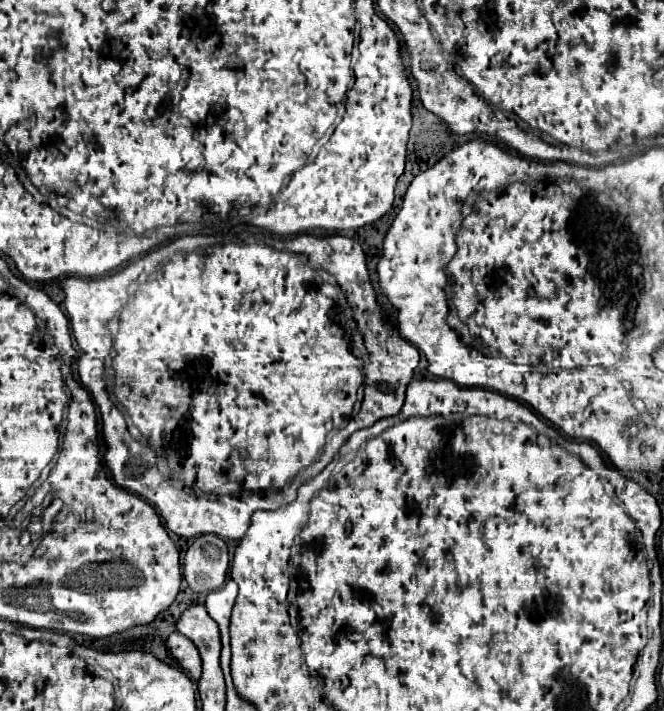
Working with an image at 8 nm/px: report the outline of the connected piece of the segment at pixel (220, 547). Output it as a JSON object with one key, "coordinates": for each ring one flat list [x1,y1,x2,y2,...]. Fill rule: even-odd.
{"coordinates":[[215,534,197,536,185,552,183,576,193,592,213,592,223,586,230,567,225,542]]}

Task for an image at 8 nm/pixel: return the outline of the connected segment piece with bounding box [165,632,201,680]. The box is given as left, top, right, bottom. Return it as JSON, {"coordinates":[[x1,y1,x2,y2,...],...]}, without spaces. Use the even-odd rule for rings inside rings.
{"coordinates":[[171,632,167,638,167,648,171,656,179,662,179,666,191,676,191,680,199,680,201,676,201,656,191,640,181,636,179,632]]}

